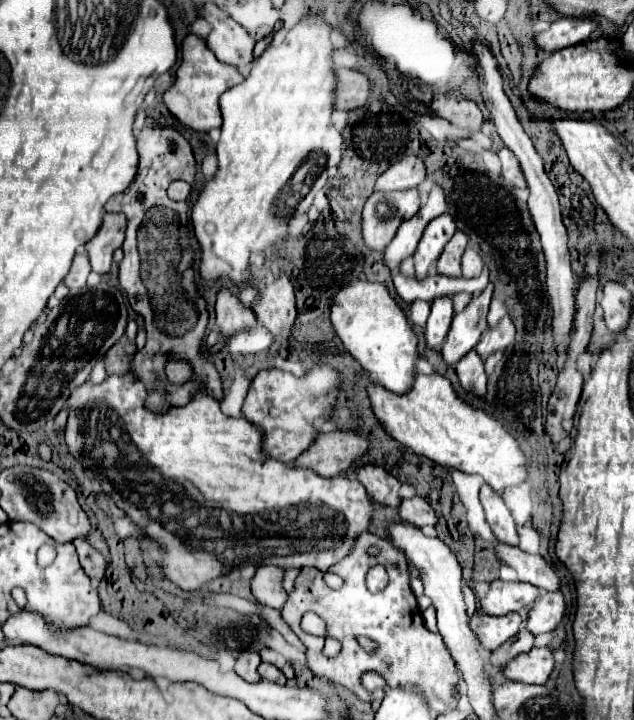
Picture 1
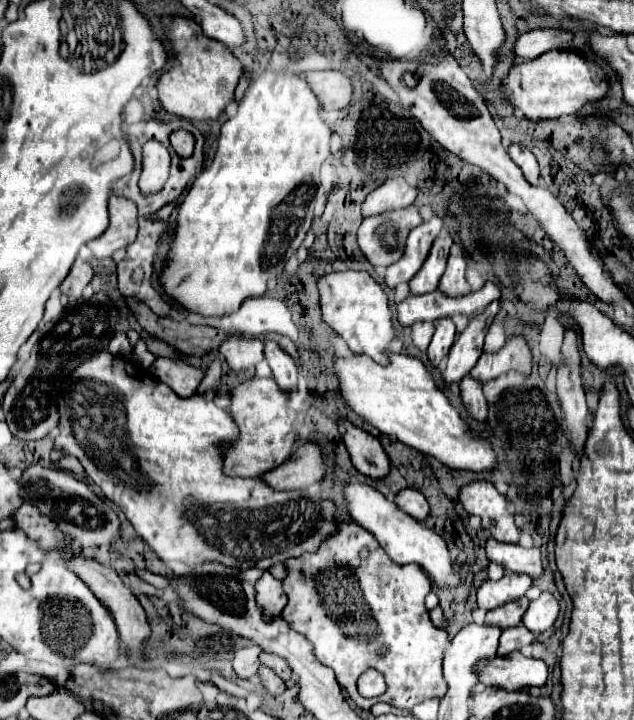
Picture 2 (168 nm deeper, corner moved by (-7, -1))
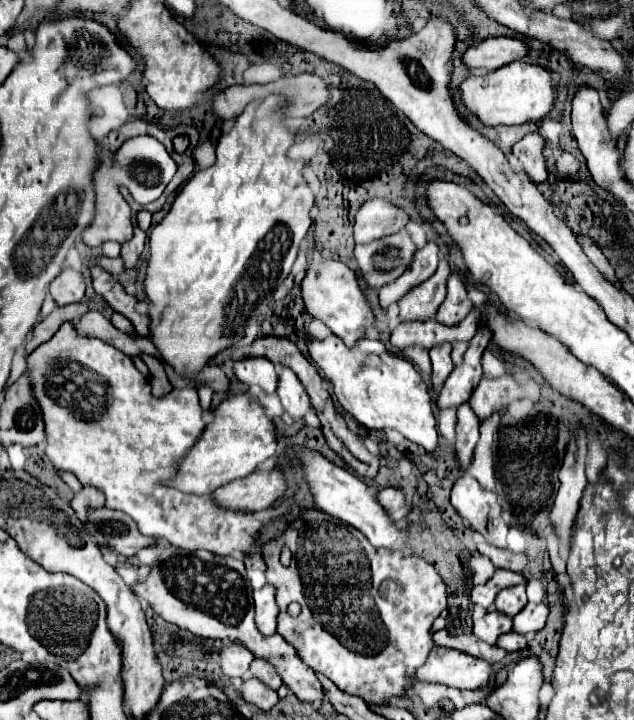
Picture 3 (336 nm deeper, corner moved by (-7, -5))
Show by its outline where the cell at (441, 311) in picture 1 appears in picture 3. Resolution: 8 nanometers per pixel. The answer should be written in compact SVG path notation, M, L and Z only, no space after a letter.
M445 343L441 347L433 347L429 351L431 361L433 361L433 391L439 393L445 379L449 377L449 373L453 371L453 361L451 361L451 343Z

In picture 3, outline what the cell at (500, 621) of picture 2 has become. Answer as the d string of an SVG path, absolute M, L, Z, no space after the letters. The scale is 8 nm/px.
M523 583L499 591L499 595L495 599L497 611L501 611L509 617L515 617L525 607L525 603L527 603L527 597L525 597L525 585Z

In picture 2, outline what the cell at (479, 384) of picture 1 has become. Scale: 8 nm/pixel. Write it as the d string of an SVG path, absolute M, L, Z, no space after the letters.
M465 375L461 381L461 399L471 409L471 415L477 421L487 419L487 401L483 395L483 383L473 379L471 375Z

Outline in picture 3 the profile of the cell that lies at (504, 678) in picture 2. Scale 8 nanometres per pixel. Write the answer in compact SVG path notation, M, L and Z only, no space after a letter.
M433 647L425 665L415 671L415 679L443 683L455 689L479 689L487 685L491 665L457 649Z

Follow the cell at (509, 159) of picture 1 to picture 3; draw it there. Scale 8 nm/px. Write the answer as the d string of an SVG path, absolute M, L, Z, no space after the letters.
M539 133L525 135L519 143L513 145L513 155L525 165L527 175L535 183L547 181L547 165L543 157L543 147L545 147L545 141Z

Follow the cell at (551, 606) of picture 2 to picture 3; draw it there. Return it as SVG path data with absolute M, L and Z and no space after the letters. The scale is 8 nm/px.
M527 603L523 607L523 611L519 611L519 615L513 617L513 631L515 633L537 633L545 627L547 621L547 605L543 603Z

